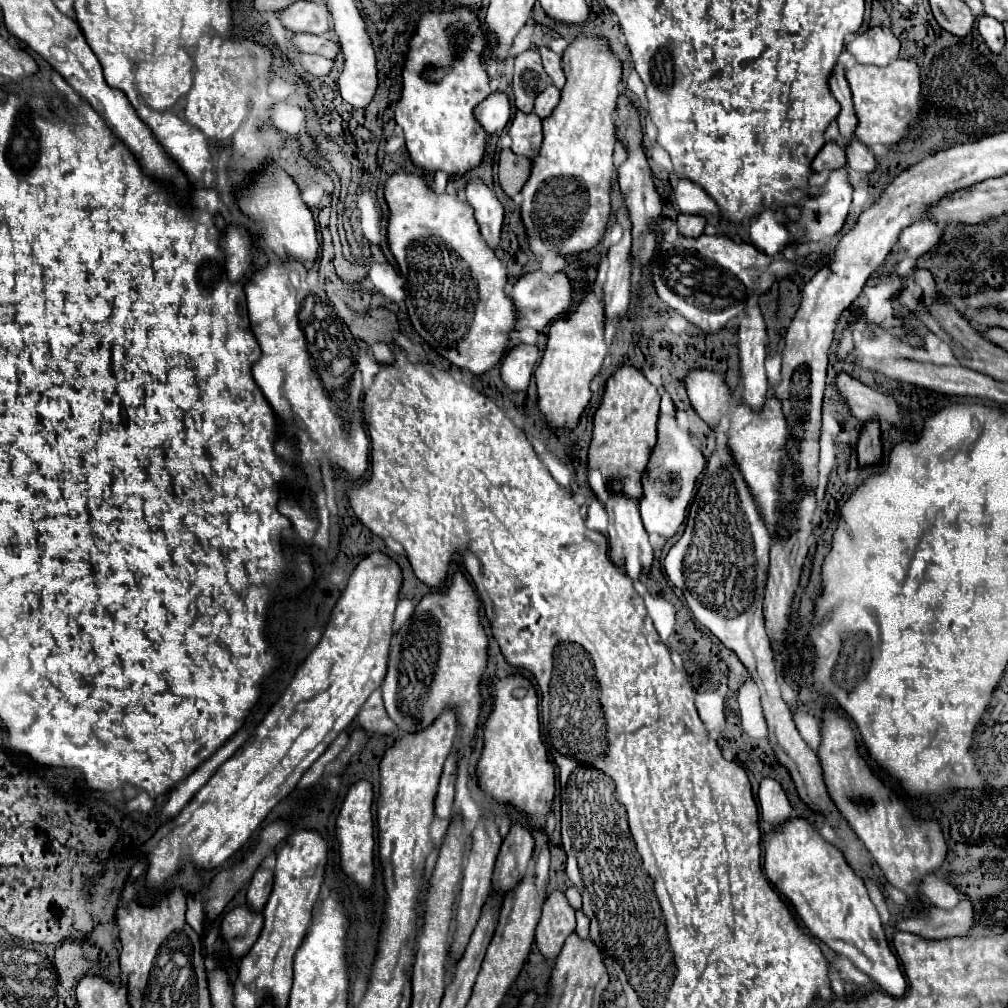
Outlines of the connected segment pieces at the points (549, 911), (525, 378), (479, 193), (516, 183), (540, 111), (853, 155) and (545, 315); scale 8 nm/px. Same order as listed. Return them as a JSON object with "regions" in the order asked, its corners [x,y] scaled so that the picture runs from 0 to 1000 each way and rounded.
{"regions":[[[[549,883],[541,893],[539,909],[535,913],[531,927],[537,946],[549,952],[557,944],[563,929],[568,923],[570,923],[570,903],[566,901],[563,889],[557,883]]],[[[513,341],[503,347],[497,357],[497,375],[507,387],[521,387],[535,355],[535,345],[525,341]]],[[[469,179],[461,187],[463,200],[471,208],[471,218],[475,222],[477,236],[489,246],[495,246],[497,240],[497,224],[499,224],[499,204],[491,196],[489,188],[481,185],[477,179]]],[[[499,147],[495,153],[495,183],[499,190],[509,196],[515,192],[519,183],[525,177],[525,157],[509,153],[505,147]]],[[[547,83],[547,85],[543,85],[543,89],[539,89],[531,97],[531,109],[529,111],[533,111],[535,117],[543,117],[553,103],[555,103],[555,89],[553,89],[553,85]]],[[[846,139],[840,147],[840,163],[842,167],[848,167],[848,169],[856,169],[856,171],[866,171],[870,167],[870,157],[868,153],[854,141]]],[[[529,268],[519,272],[511,284],[507,286],[505,294],[509,296],[513,308],[515,308],[515,319],[511,323],[511,327],[517,325],[529,325],[533,329],[537,329],[543,321],[551,319],[553,315],[557,315],[559,312],[564,310],[564,306],[568,304],[568,296],[570,296],[570,286],[568,286],[568,278],[563,274],[563,270],[551,270],[545,272],[541,268]]]]}

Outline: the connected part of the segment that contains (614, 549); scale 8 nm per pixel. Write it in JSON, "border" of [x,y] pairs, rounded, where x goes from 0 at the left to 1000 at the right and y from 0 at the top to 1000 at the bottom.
{"border":[[[612,490],[604,492],[600,504],[604,510],[606,556],[618,565],[624,556],[630,556],[634,558],[636,567],[644,571],[648,562],[648,544],[634,512],[634,500]]]}

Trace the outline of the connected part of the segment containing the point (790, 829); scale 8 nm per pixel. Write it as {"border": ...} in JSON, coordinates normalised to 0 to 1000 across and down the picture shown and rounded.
{"border":[[[757,772],[751,792],[755,813],[767,823],[759,835],[759,865],[765,877],[785,895],[789,907],[805,929],[818,935],[828,946],[838,948],[882,988],[896,988],[900,980],[898,968],[892,960],[892,952],[880,937],[872,905],[854,871],[842,863],[836,847],[826,837],[818,835],[801,813],[785,812],[787,802],[771,774]]]}

